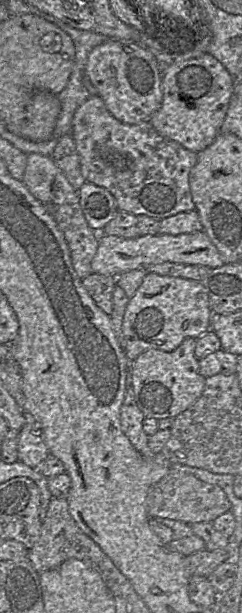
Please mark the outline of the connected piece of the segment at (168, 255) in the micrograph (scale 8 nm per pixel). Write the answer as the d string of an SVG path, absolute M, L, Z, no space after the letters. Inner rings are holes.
M204 230L178 235L152 234L124 238L115 235L99 234L97 252L91 262L93 273L117 277L121 273L146 269L154 264L172 262L180 264L203 265L216 268L225 264L217 247Z

